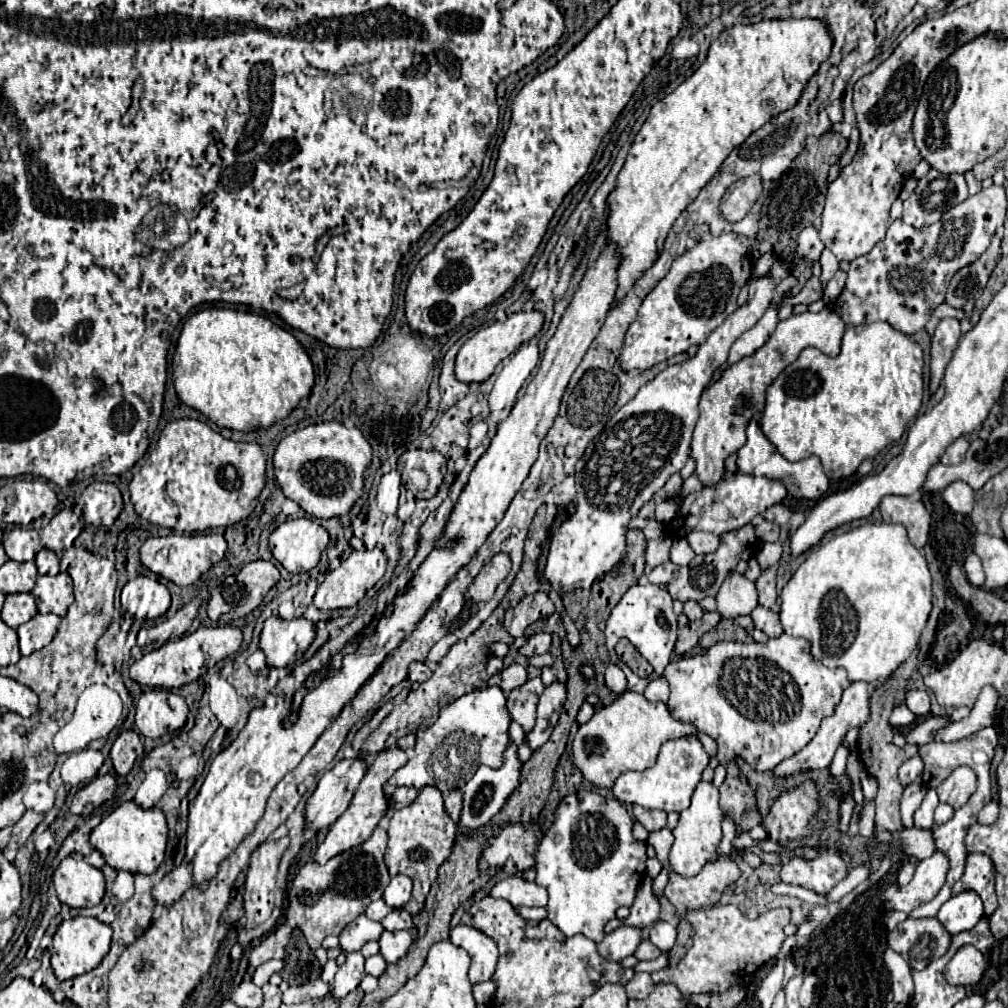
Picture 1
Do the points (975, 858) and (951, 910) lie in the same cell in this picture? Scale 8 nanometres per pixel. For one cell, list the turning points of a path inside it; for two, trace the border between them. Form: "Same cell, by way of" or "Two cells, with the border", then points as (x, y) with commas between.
Two cells, with the border (953, 896), (959, 895), (960, 893), (964, 893), (964, 891), (974, 891), (974, 893), (977, 893), (980, 896), (980, 899), (982, 900), (984, 916)

